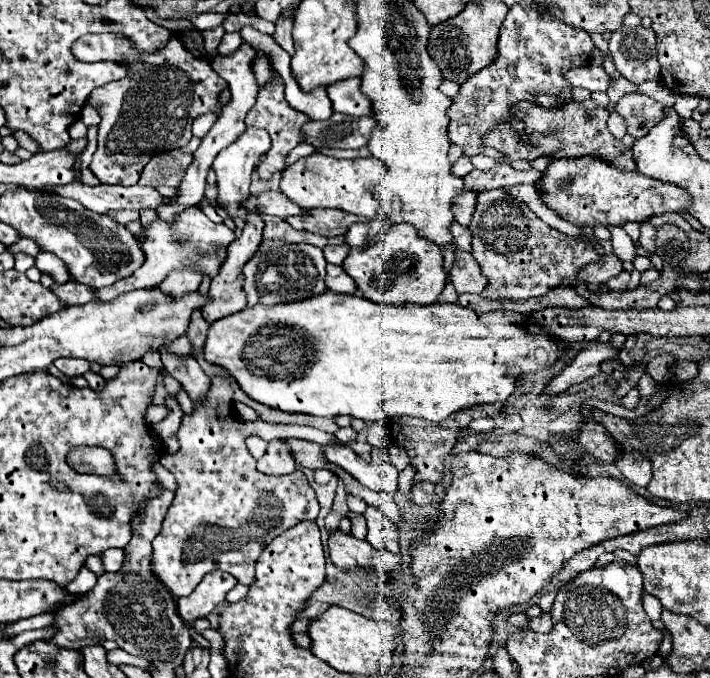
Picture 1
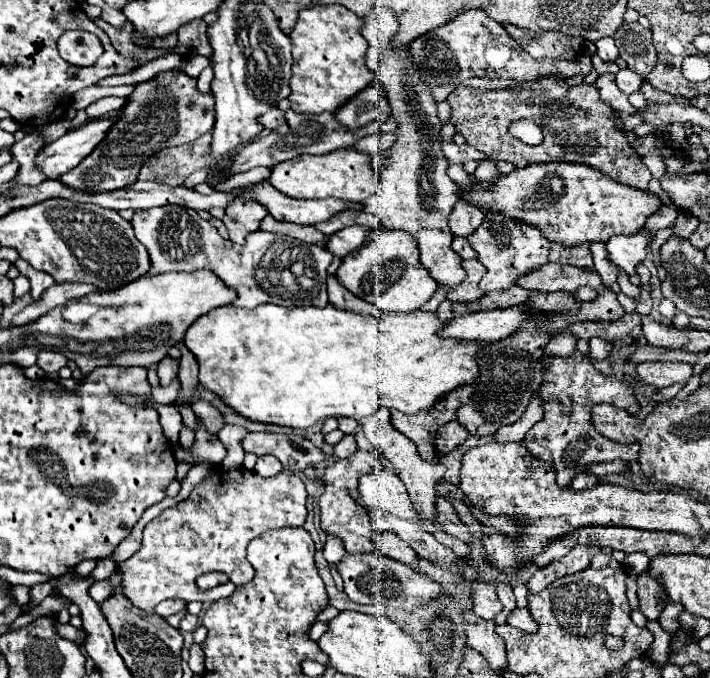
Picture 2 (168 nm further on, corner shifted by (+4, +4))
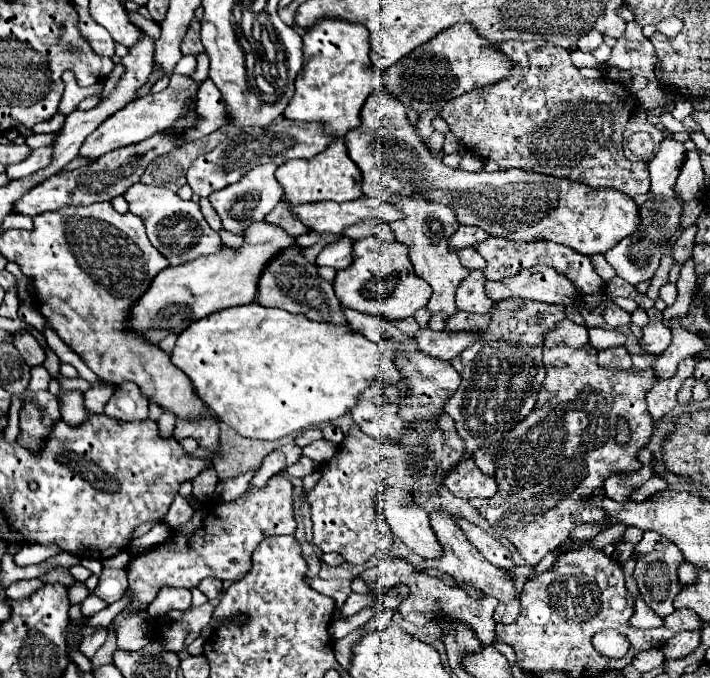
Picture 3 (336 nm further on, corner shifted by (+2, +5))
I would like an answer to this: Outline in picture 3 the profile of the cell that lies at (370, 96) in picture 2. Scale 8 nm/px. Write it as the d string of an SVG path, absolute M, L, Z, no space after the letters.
M375 92L361 110L361 126L345 136L349 156L361 170L367 196L393 204L395 196L419 194L429 202L447 204L455 210L459 224L479 226L487 236L513 242L549 240L585 256L605 254L617 240L637 230L637 204L613 188L589 188L581 182L521 170L465 172L445 166L431 154L407 120L405 110L389 92Z

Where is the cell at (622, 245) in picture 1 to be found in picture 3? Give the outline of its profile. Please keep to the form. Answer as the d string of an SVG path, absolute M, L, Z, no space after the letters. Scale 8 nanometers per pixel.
M665 138L661 142L659 152L649 162L649 176L651 176L651 190L653 196L645 204L639 206L639 226L633 234L623 238L615 248L605 254L609 266L617 272L619 278L637 286L643 280L651 280L659 268L659 260L667 248L667 242L673 238L675 232L681 230L681 216L683 216L683 200L675 194L675 182L685 162L685 146L683 142L675 142L673 138Z

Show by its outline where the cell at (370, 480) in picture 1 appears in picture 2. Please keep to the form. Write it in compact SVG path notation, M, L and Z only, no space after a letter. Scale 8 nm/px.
M391 469L359 475L359 493L365 505L377 511L389 511L407 521L415 521L415 509L409 501L407 489Z

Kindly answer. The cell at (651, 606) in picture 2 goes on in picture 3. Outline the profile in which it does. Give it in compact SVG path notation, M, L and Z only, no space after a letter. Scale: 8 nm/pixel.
M661 540L651 552L637 556L635 566L635 580L639 586L641 596L647 596L649 586L677 586L677 566L679 560L683 560L681 552L669 542Z

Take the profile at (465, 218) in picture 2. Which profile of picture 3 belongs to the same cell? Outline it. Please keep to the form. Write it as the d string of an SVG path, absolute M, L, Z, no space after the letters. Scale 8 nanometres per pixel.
M459 226L455 230L455 234L449 238L449 248L459 252L461 248L473 248L473 246L477 246L479 242L483 242L487 238L489 236L477 226Z

